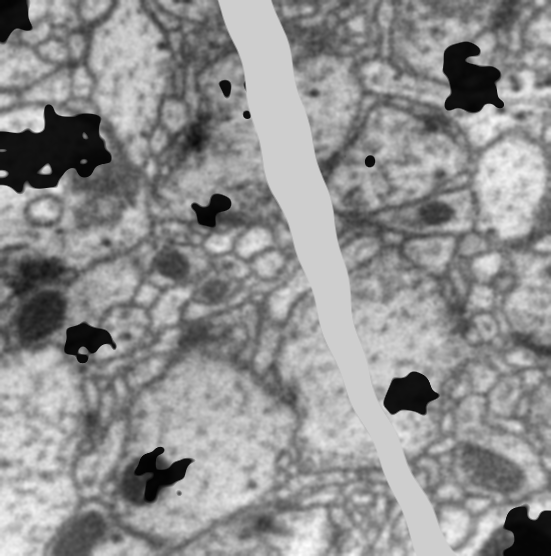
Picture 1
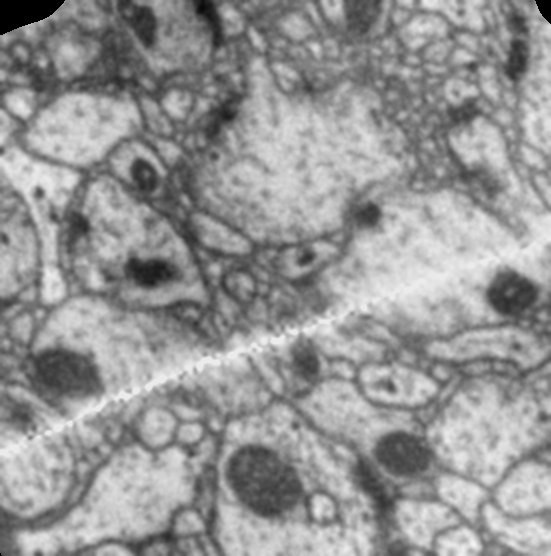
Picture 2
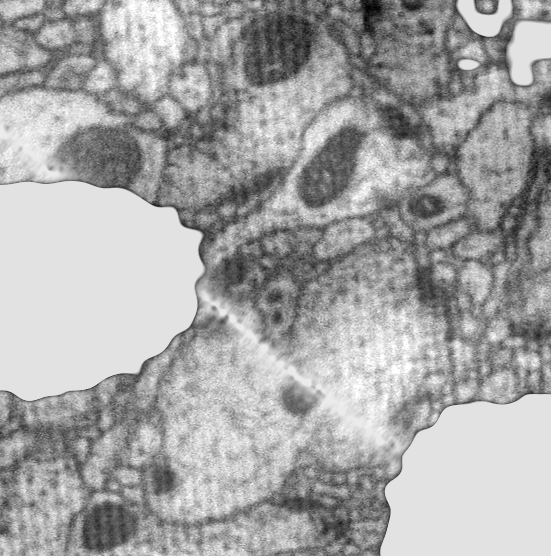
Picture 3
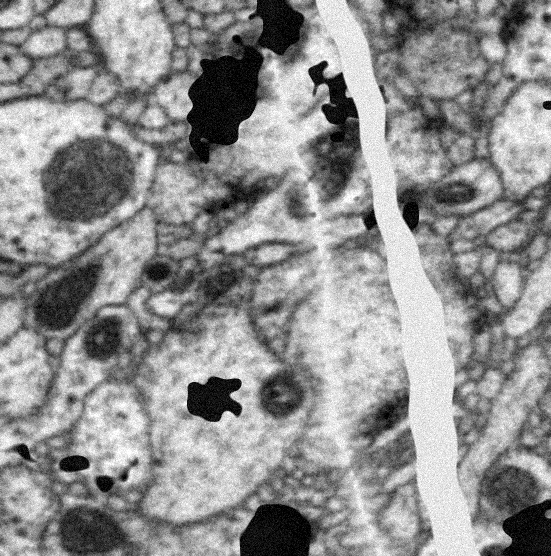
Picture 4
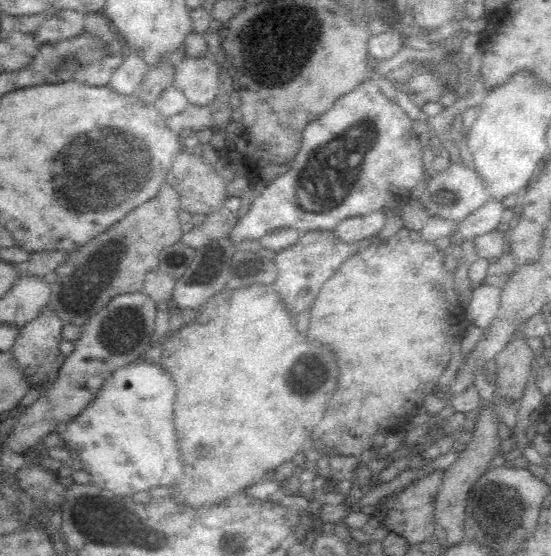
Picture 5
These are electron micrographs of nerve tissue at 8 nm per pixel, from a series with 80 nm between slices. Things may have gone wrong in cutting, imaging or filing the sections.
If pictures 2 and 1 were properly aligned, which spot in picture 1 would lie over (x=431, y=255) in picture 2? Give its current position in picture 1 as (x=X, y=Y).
(x=221, y=439)

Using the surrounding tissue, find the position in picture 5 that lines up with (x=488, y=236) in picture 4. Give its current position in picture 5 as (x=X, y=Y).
(x=467, y=248)

